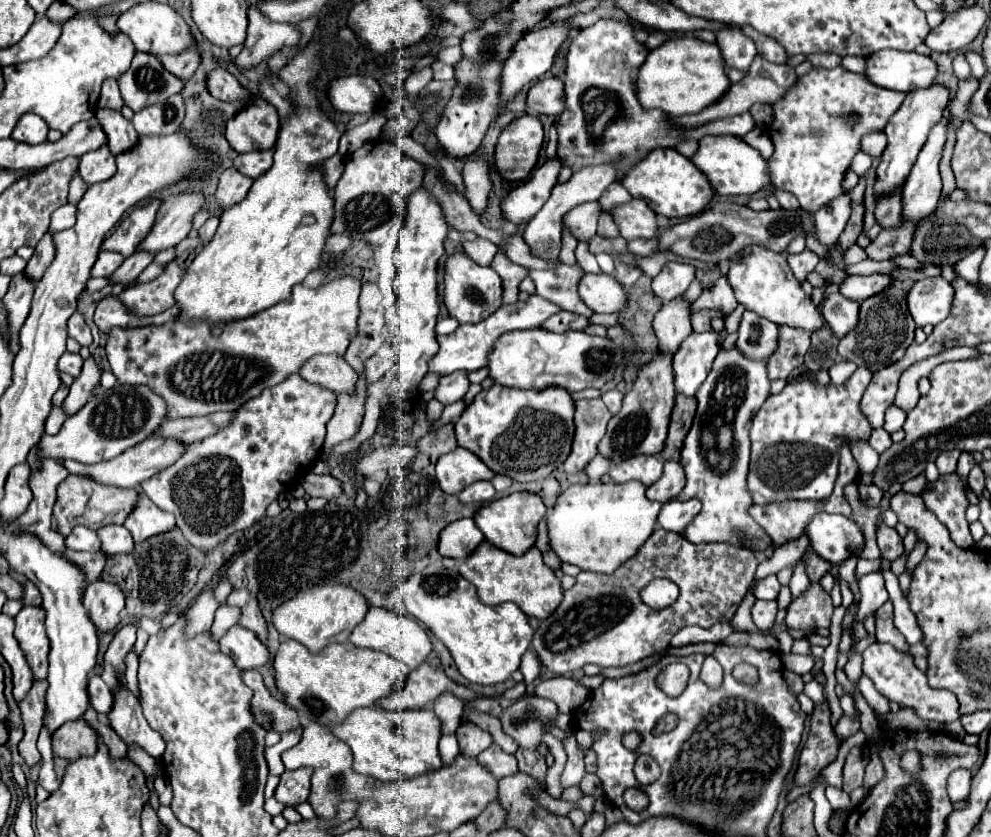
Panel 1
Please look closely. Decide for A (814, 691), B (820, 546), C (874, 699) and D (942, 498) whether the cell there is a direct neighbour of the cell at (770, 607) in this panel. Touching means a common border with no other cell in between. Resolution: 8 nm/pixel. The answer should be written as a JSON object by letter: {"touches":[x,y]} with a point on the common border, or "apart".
{"A":"apart","B":"apart","C":"apart","D":"apart"}

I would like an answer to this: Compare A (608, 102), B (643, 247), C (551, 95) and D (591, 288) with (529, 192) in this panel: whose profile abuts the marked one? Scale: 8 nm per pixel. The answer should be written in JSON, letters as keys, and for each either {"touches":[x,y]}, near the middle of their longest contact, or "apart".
{"A":{"touches":[561,159]},"B":"apart","C":"apart","D":"apart"}

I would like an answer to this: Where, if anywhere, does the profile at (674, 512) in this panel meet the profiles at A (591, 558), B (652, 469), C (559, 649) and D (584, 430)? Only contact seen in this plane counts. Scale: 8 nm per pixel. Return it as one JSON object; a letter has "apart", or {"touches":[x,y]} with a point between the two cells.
{"A":{"touches":[658,515]},"B":"apart","C":{"touches":[669,530]},"D":"apart"}

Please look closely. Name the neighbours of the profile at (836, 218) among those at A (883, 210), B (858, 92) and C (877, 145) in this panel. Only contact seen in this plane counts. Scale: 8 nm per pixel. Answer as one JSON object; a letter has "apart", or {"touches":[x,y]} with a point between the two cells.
{"A":"apart","B":{"touches":[829,203]},"C":"apart"}

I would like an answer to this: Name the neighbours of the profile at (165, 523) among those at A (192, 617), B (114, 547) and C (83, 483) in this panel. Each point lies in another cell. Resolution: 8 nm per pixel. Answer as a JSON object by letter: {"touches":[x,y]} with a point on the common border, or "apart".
{"A":"apart","B":{"touches":[130,533]},"C":{"touches":[133,508]}}

